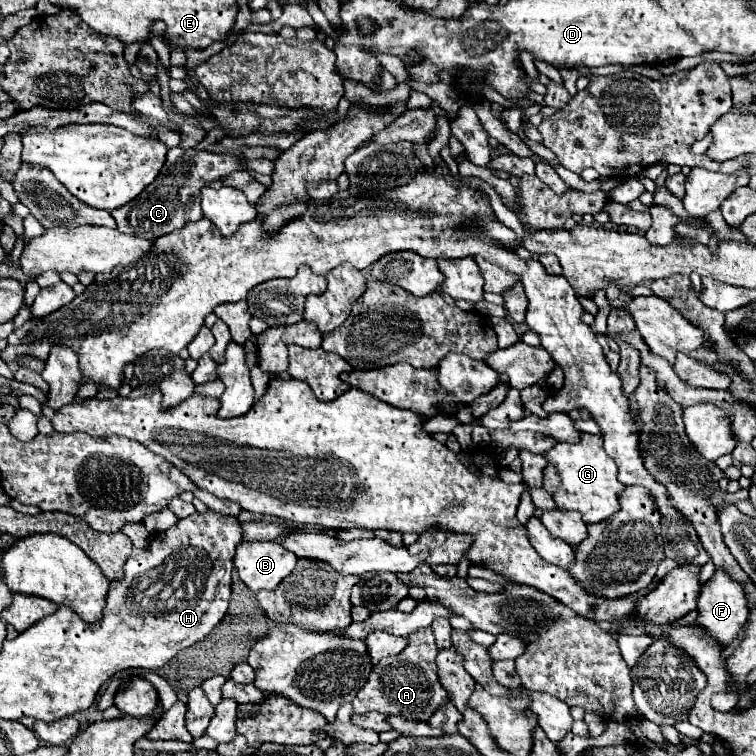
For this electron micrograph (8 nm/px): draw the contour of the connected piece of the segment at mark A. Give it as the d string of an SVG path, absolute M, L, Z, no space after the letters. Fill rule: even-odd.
M420 628L418 632L412 632L406 638L406 648L398 656L388 656L386 660L380 660L366 684L358 690L356 698L352 700L352 708L358 714L366 714L372 710L378 710L386 716L406 716L408 720L428 720L442 704L448 700L448 692L442 688L438 680L438 668L436 668L436 642L434 642L434 630L432 628Z

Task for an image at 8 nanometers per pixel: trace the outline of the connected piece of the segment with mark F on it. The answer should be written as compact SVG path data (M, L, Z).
M716 570L714 576L706 584L702 584L696 608L698 608L696 622L708 628L724 646L736 638L736 634L742 630L750 614L746 604L746 592L742 592L742 584L738 584L738 580L730 580L730 576L726 576L726 572L722 570Z

